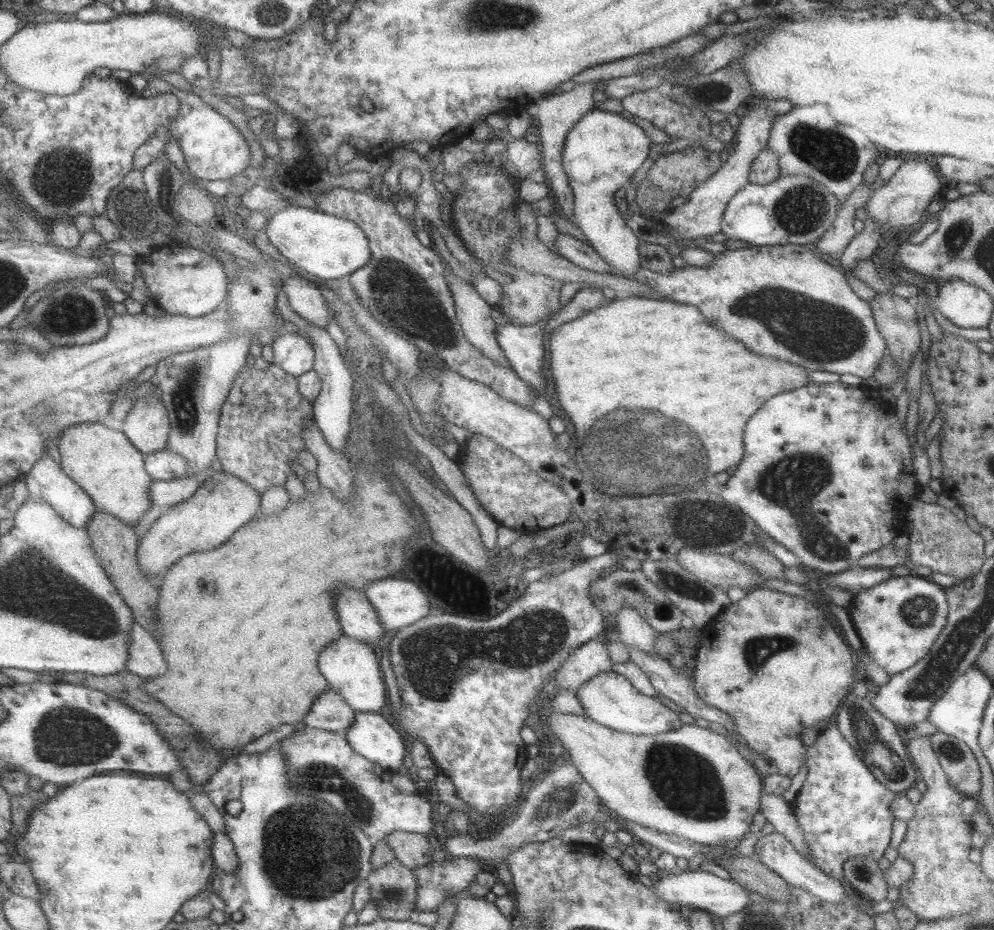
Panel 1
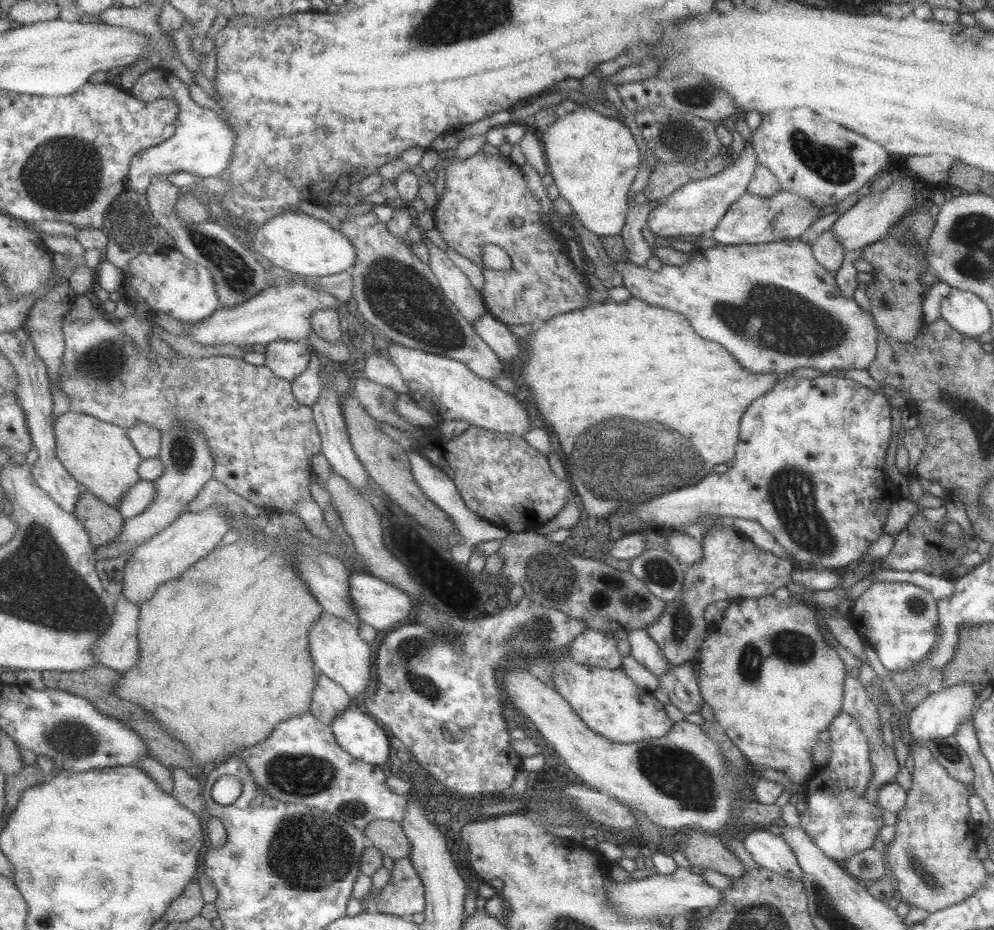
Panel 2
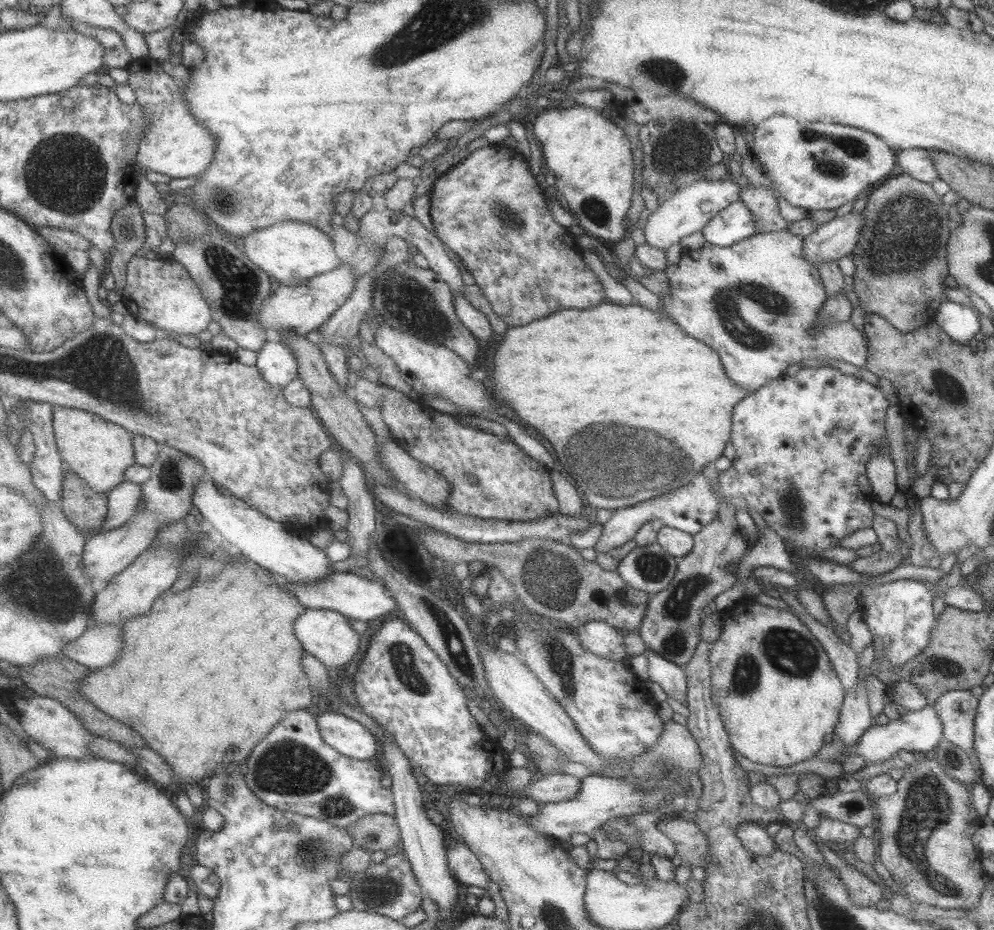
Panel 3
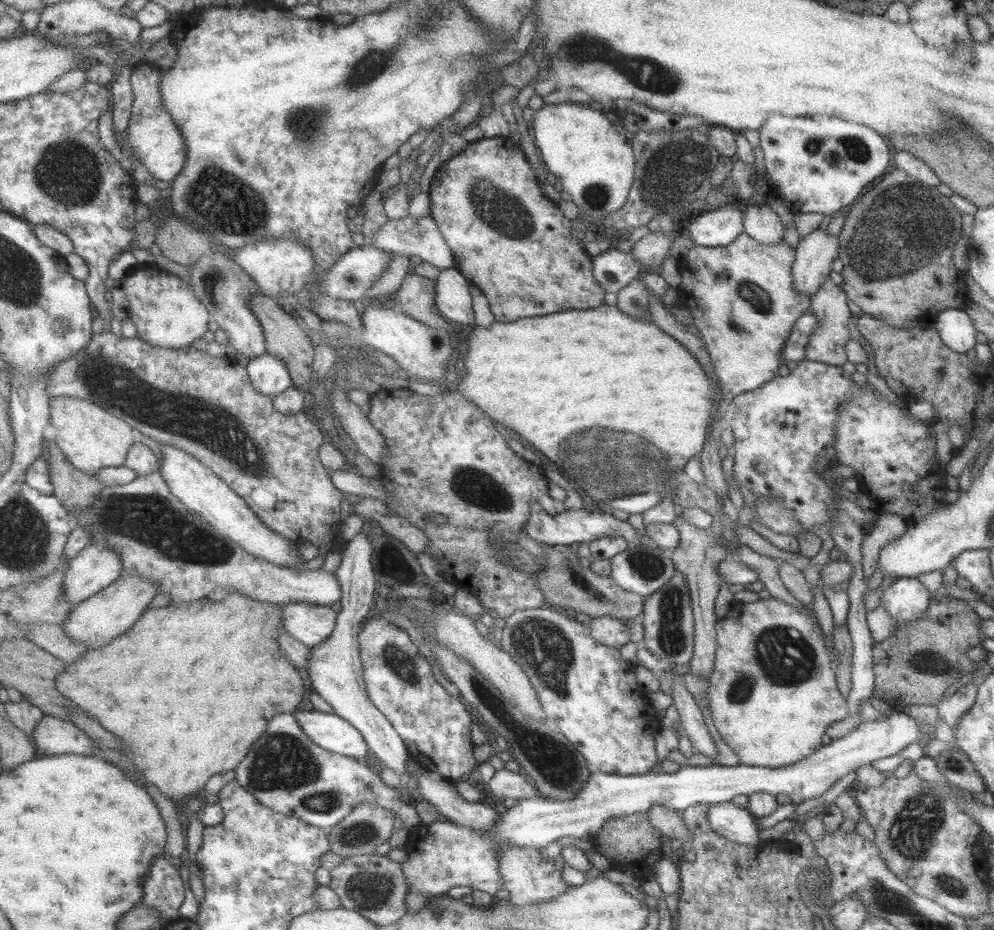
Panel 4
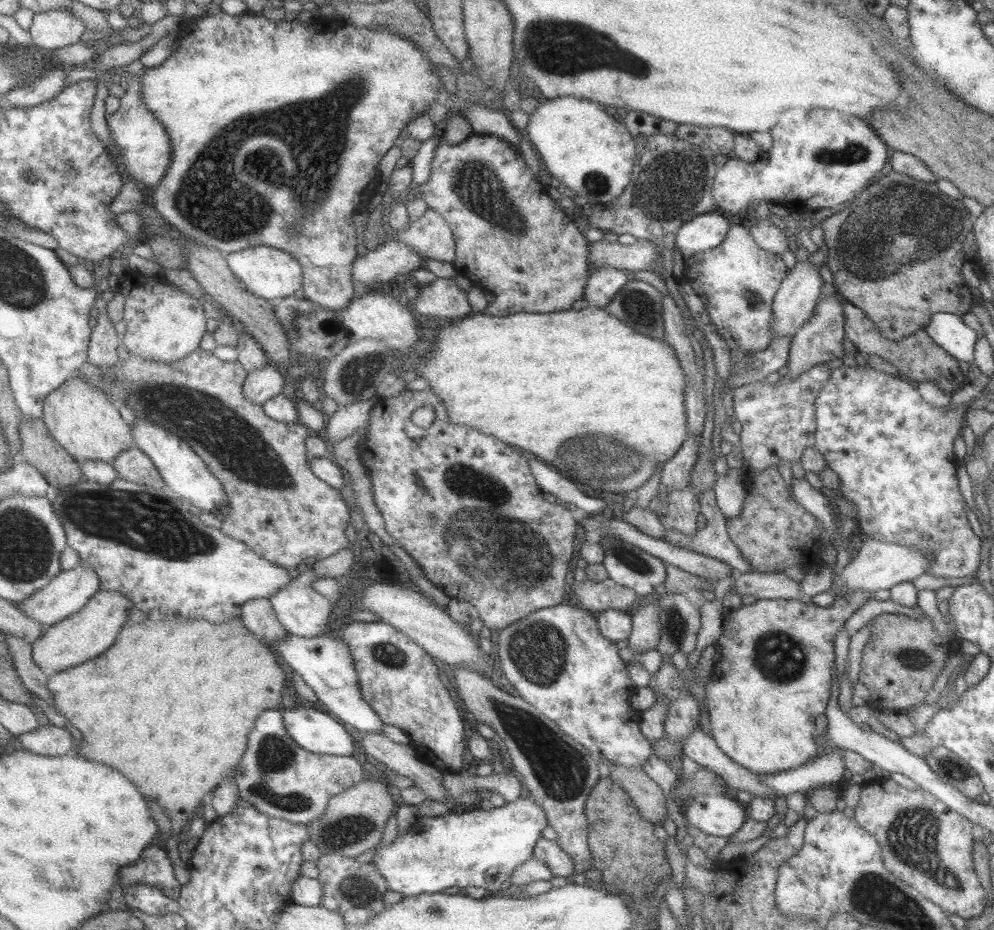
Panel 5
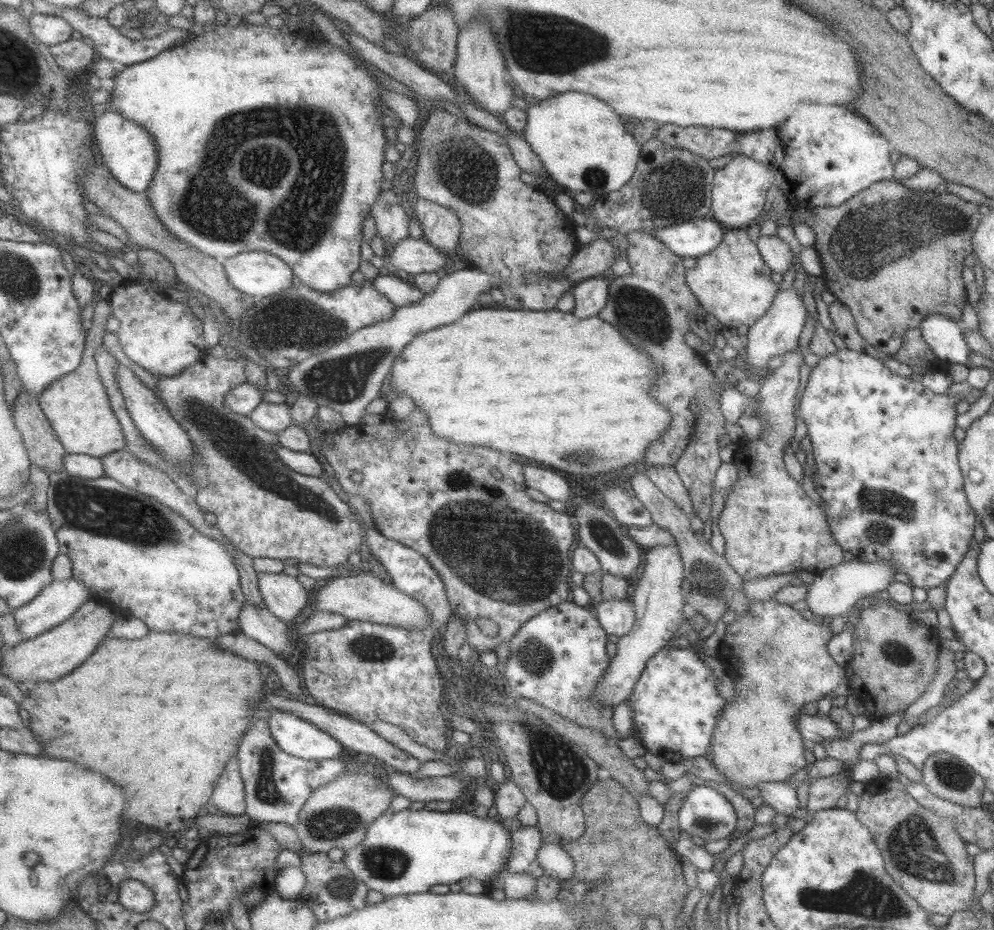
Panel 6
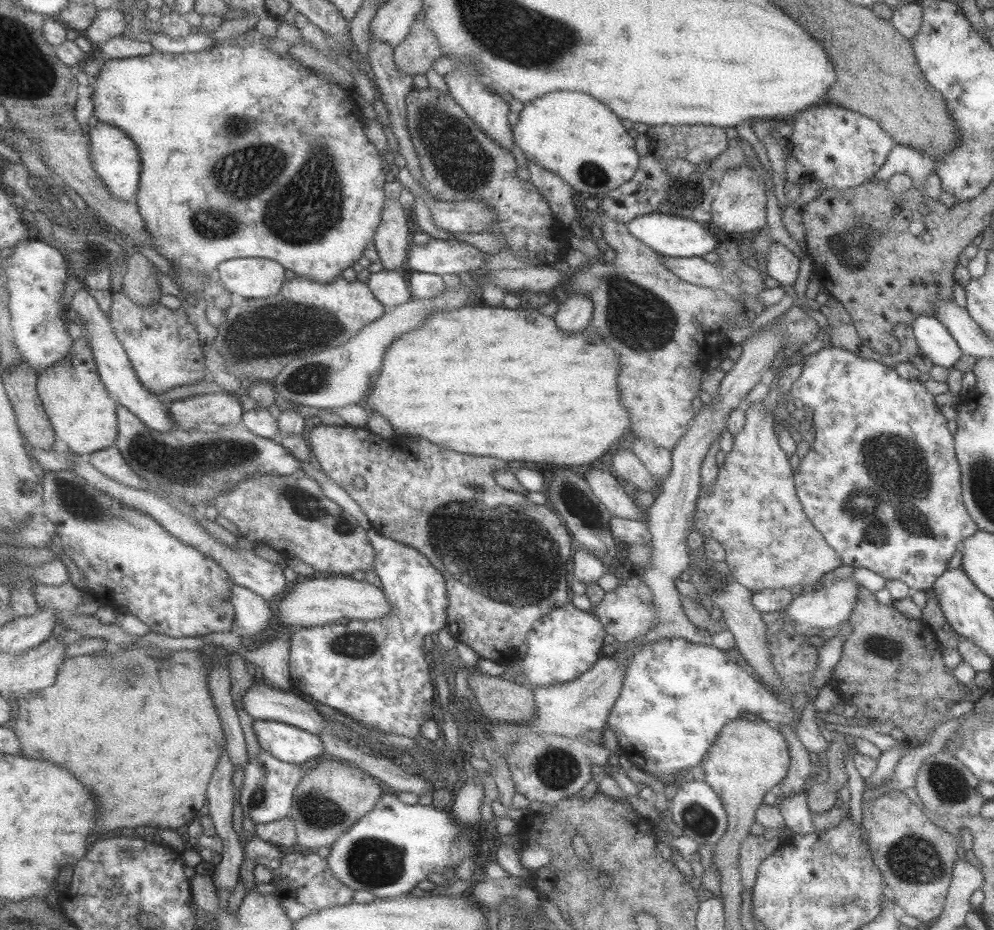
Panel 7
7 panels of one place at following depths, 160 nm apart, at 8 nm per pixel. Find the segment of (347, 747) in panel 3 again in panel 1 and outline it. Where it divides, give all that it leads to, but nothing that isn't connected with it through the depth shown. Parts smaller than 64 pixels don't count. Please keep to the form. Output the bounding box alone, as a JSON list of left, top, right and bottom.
[346,711,405,769]

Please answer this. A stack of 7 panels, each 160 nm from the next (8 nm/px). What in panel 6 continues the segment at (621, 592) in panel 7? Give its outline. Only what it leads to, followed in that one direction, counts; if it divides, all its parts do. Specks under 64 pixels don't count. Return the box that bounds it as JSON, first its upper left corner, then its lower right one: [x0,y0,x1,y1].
[592,596,636,638]

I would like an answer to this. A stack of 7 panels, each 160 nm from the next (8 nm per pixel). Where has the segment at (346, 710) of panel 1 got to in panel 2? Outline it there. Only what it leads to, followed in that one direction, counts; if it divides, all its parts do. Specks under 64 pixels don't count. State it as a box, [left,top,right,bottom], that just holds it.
[311,674,353,725]

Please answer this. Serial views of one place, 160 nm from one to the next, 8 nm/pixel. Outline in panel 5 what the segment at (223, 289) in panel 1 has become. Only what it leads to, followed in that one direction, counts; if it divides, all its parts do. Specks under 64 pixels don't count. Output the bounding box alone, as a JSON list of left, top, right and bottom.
[119,268,208,364]

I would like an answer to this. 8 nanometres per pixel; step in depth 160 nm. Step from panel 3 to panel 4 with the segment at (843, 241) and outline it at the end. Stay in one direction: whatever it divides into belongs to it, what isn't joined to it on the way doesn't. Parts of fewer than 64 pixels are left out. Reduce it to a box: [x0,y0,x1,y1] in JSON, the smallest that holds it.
[790,228,838,297]

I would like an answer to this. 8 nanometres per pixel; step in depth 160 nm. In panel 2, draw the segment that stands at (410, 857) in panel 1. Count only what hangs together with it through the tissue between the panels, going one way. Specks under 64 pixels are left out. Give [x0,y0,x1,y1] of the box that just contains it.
[365,820,412,859]

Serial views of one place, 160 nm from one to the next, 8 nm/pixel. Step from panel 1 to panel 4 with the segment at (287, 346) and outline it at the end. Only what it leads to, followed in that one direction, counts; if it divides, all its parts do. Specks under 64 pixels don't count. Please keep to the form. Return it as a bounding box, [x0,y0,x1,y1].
[247,351,295,396]

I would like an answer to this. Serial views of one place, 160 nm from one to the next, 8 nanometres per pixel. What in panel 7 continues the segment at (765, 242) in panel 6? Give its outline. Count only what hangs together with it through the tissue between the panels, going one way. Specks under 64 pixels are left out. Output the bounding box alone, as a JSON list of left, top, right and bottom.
[765,243,799,289]

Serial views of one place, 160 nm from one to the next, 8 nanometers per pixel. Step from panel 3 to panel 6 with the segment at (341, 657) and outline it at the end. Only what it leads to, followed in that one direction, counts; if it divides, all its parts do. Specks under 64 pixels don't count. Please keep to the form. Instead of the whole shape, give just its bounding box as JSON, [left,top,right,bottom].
[259,571,313,622]

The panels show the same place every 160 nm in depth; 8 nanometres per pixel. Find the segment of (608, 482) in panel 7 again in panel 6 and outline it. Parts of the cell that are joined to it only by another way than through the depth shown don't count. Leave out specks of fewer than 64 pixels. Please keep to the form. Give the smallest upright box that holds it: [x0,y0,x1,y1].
[602,485,652,527]

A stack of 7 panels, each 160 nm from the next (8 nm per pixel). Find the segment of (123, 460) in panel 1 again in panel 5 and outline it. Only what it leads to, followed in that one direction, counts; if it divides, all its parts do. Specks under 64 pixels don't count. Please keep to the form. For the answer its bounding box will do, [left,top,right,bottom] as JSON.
[43,376,136,462]

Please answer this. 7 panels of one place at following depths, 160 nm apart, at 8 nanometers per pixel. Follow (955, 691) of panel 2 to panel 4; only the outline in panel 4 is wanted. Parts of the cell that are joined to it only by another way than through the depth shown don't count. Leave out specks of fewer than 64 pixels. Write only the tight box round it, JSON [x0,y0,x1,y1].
[402,710,918,899]

